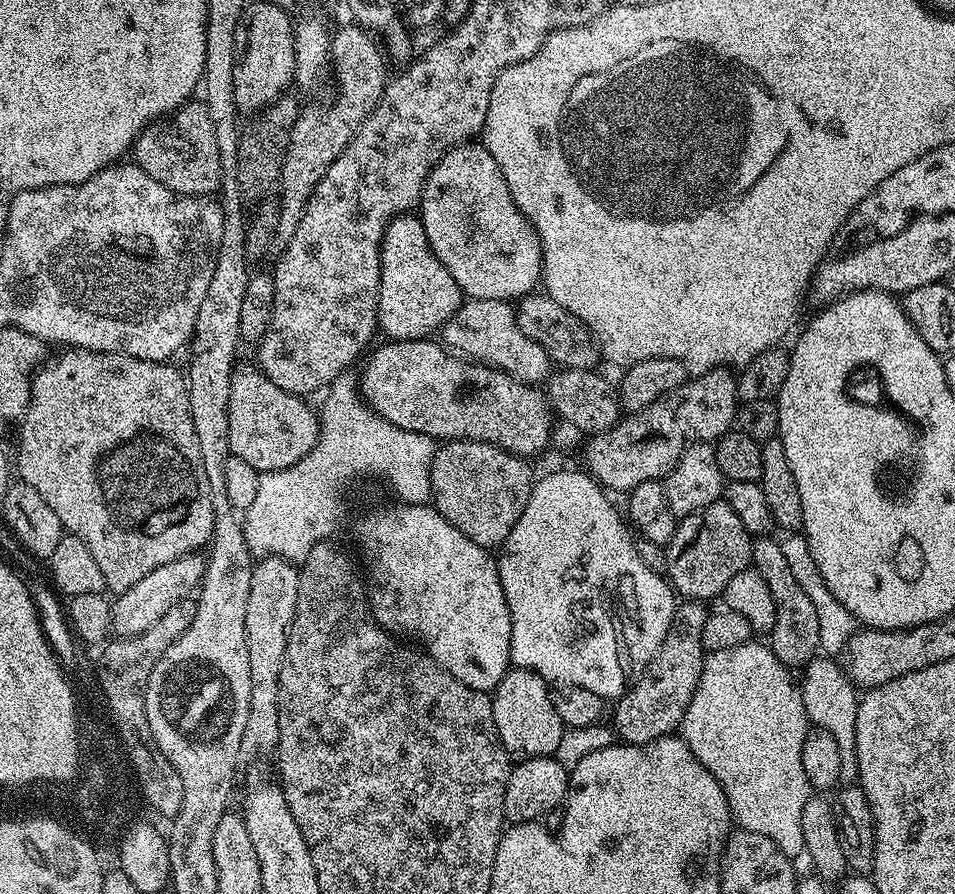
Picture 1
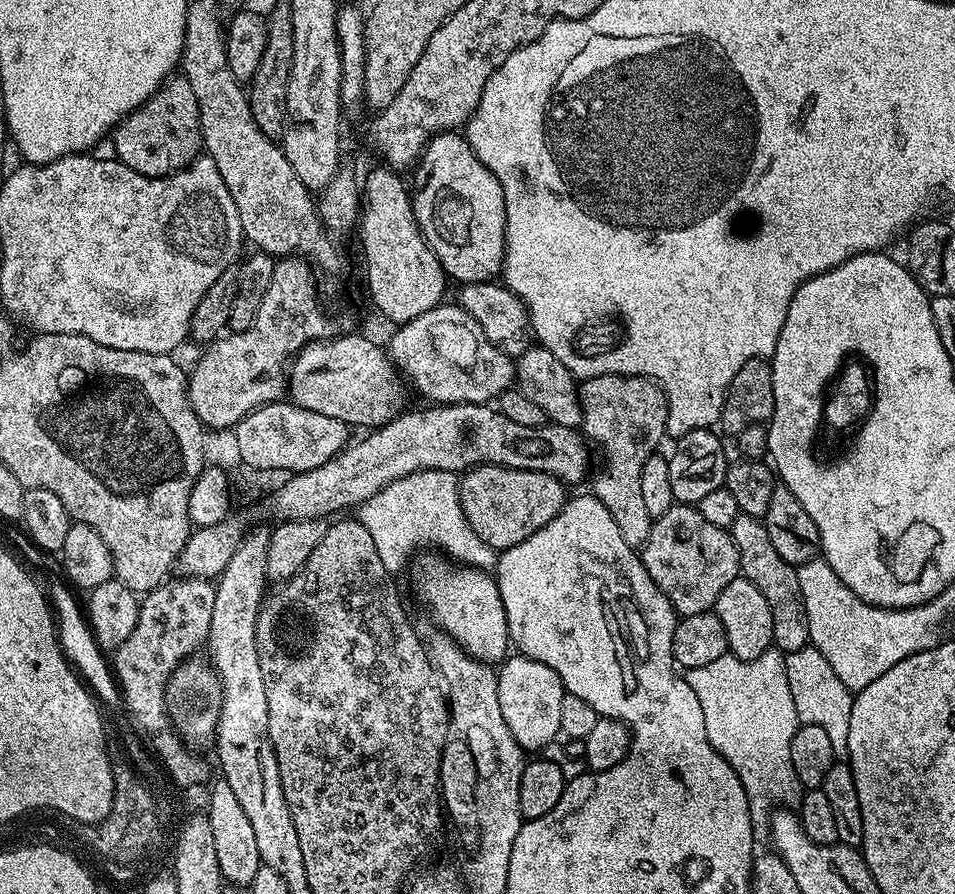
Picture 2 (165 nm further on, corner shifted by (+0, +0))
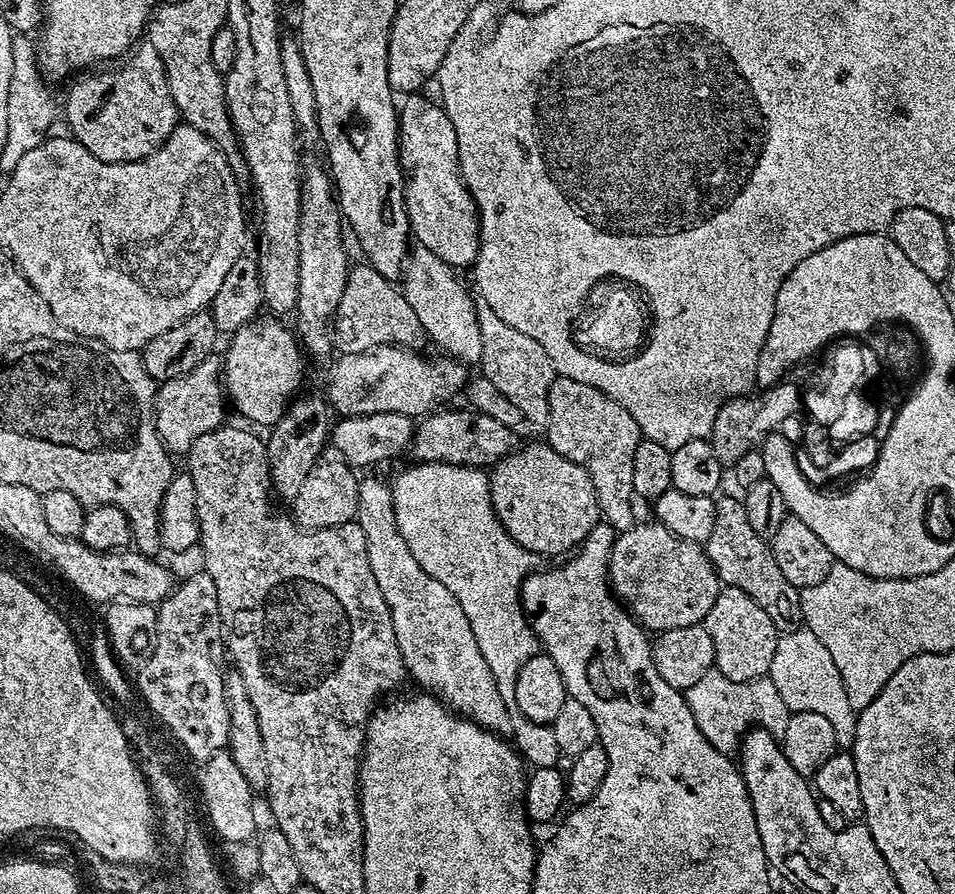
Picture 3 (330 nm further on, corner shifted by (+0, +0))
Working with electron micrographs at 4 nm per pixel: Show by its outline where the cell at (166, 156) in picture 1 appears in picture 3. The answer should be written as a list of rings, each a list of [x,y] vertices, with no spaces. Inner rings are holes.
[[[141,43],[124,62],[121,68],[109,72],[92,70],[77,75],[68,88],[64,106],[62,102],[62,116],[68,119],[71,139],[86,146],[94,158],[111,164],[146,159],[164,145],[181,123],[158,50],[150,43]]]

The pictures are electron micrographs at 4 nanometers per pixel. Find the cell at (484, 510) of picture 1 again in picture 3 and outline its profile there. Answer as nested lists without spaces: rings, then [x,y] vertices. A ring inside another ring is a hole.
[[[546,442],[523,444],[496,461],[488,472],[494,514],[518,546],[540,558],[563,557],[579,548],[590,530],[601,523],[594,482],[590,482],[590,474],[578,462],[562,458]]]

